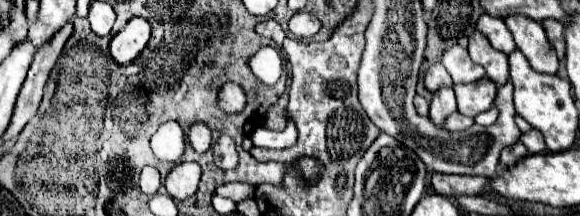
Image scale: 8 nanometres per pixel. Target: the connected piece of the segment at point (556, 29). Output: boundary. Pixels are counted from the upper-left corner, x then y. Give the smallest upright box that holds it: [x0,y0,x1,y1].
[542,19,564,61]

